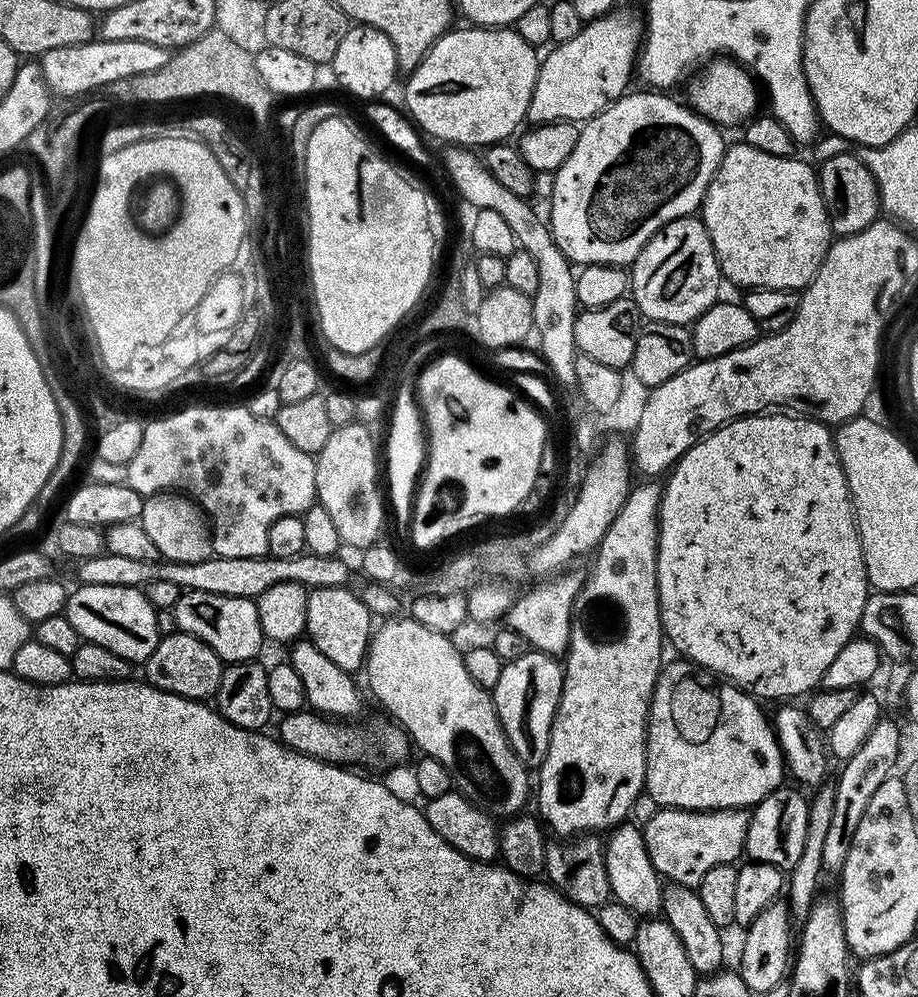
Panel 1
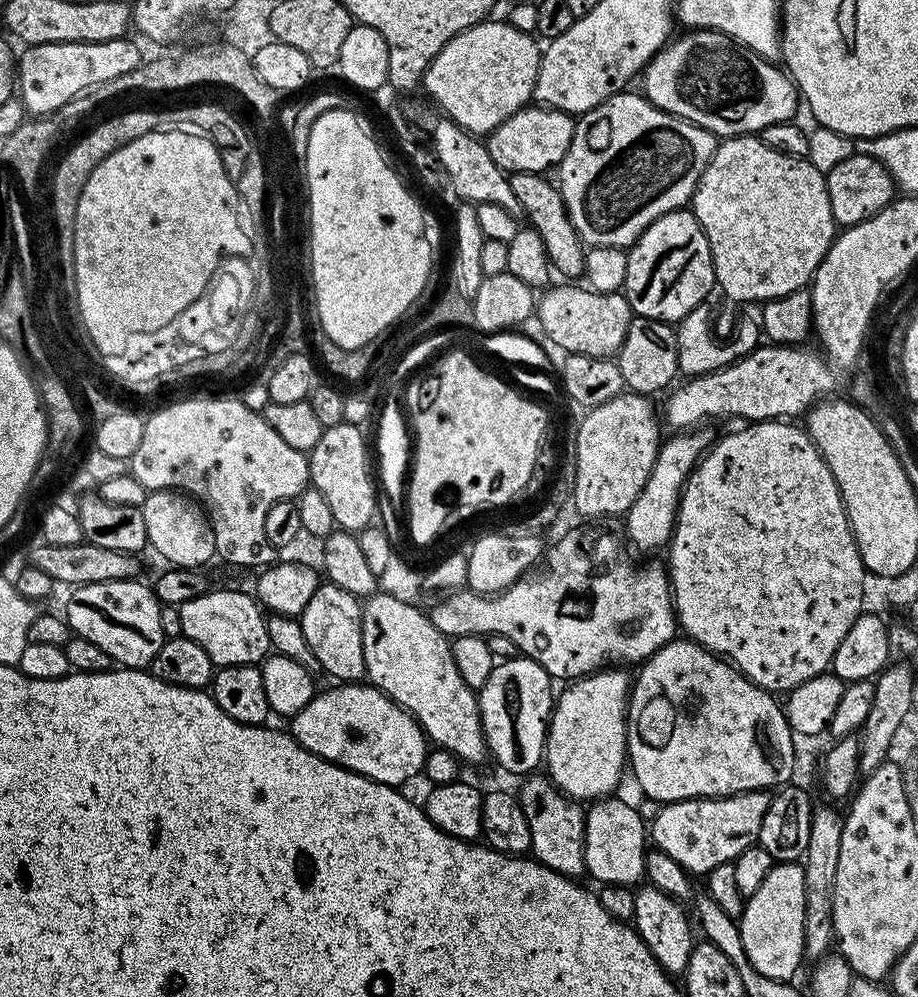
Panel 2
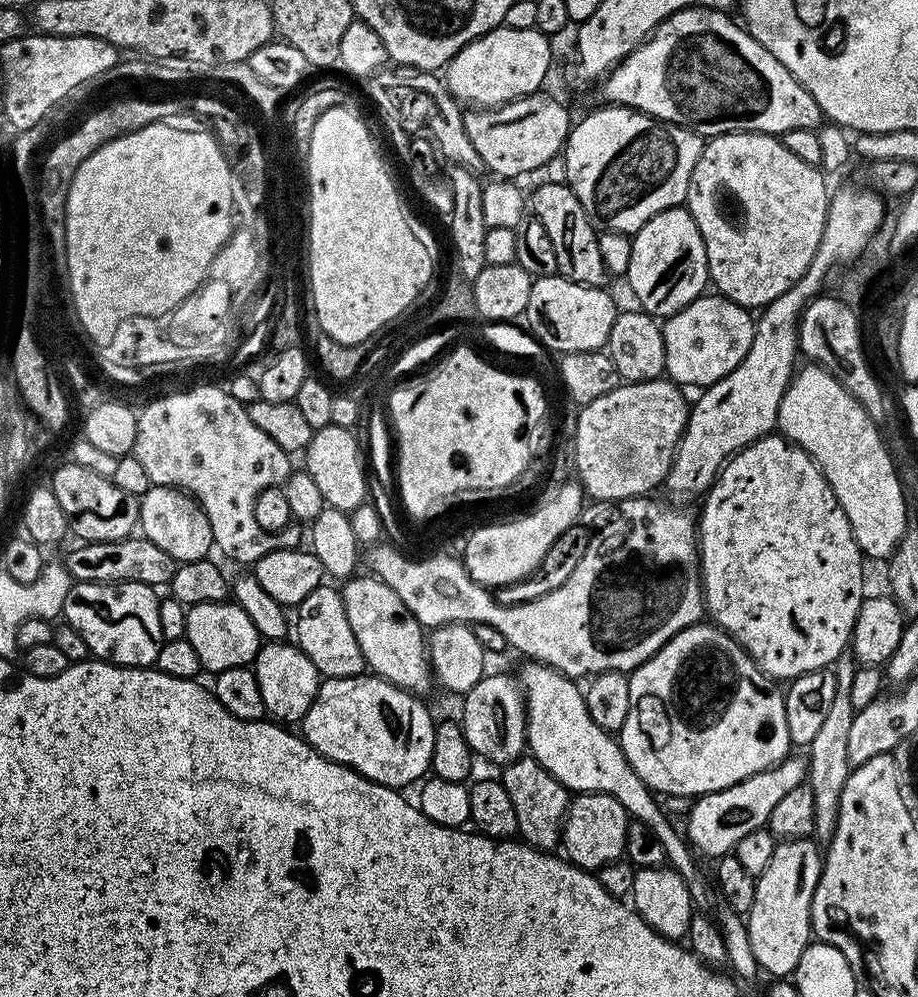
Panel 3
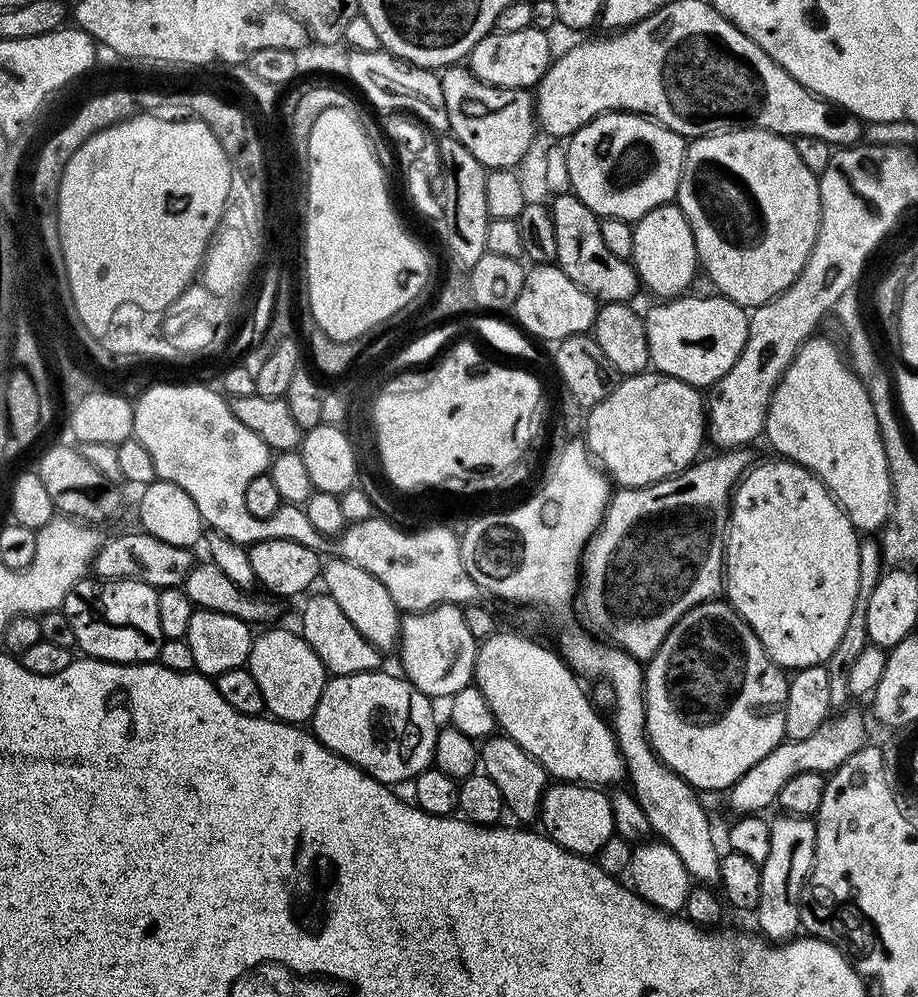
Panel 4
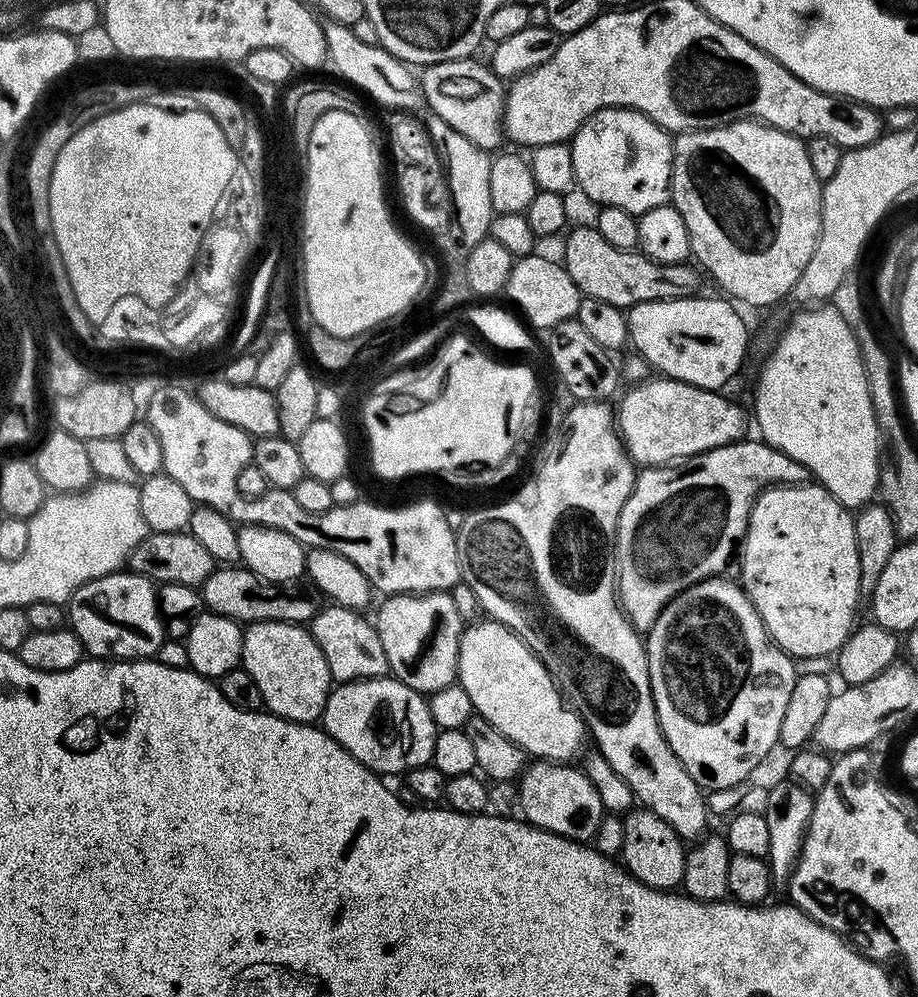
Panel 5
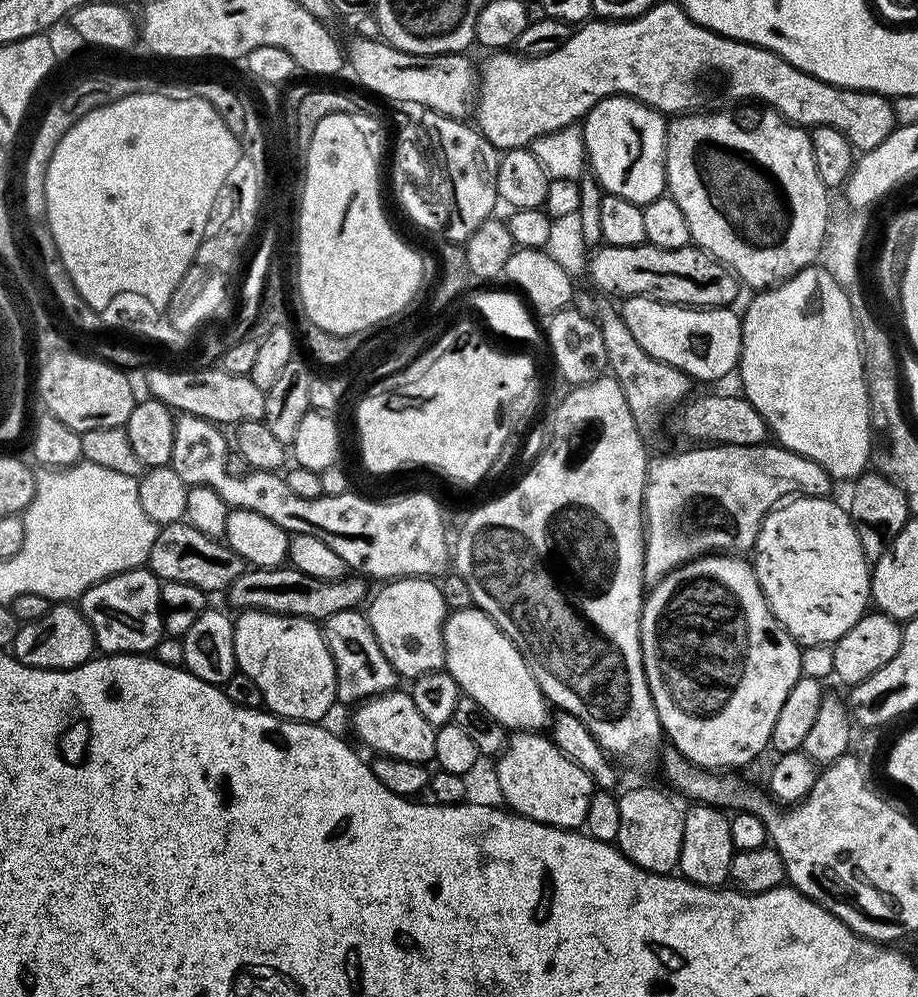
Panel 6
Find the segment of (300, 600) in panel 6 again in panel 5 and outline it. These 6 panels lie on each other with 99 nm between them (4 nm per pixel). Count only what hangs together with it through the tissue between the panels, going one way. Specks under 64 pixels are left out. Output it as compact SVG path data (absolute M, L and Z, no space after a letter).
M216 566L199 589L207 611L235 620L241 626L257 624L259 620L304 626L316 617L318 593L315 587L303 588L302 585L300 582L275 584L258 578L258 574L243 566Z

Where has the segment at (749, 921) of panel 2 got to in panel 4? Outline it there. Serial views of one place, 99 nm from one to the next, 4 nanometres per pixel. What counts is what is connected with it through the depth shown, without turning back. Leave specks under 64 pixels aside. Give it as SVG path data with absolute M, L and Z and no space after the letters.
M787 814L777 817L777 820L771 821L770 854L766 854L766 862L760 865L762 898L758 898L754 919L760 923L759 931L767 939L783 942L793 939L801 927L800 899L816 857L816 821L806 816Z

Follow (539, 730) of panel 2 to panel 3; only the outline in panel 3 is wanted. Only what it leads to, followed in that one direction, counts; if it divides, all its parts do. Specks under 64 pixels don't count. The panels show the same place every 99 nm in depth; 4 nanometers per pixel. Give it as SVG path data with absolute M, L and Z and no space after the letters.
M485 675L469 692L463 693L464 713L458 716L466 742L477 757L485 756L497 766L512 763L525 755L528 742L528 714L524 693L517 681L508 676Z

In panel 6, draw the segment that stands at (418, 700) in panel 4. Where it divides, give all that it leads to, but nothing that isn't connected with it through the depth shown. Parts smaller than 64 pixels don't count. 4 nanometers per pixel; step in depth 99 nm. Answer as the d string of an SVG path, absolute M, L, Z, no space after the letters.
M400 691L383 692L380 696L371 696L369 700L355 705L353 712L356 713L352 716L352 728L356 731L357 738L366 747L373 748L373 753L389 756L390 758L398 758L406 762L414 762L415 764L424 764L431 761L434 757L436 728L430 722L426 722L426 718L422 718L422 714L418 714L411 695L407 691Z

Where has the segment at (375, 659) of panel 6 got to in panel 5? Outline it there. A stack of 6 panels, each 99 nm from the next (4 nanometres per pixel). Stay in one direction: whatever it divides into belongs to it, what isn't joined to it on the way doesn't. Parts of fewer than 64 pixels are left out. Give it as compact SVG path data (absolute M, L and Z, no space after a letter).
M333 603L327 607L317 611L316 617L310 622L310 631L326 658L333 681L379 680L387 677L386 650L382 650L382 638L378 638L375 623L369 617L367 620L357 609Z

